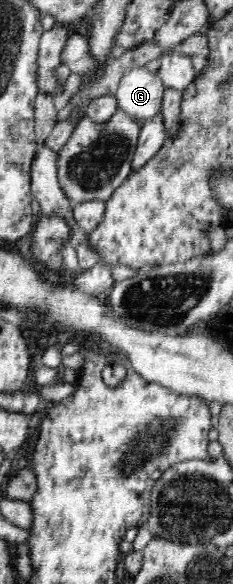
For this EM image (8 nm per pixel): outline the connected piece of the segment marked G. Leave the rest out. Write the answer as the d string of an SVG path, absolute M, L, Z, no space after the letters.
M141 66L125 71L114 96L118 109L143 126L162 111L165 92L162 79Z

